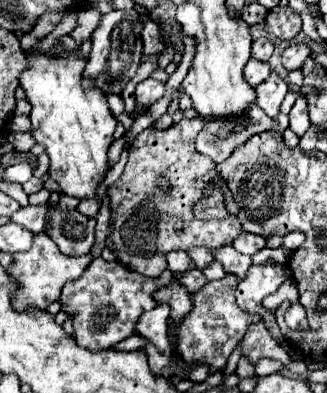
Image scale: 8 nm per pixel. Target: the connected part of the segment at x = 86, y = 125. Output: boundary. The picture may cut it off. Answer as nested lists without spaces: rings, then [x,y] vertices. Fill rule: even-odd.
[[[66,34],[60,36],[52,48],[42,48],[42,40],[36,40],[30,48],[24,50],[26,56],[26,70],[20,74],[20,88],[26,94],[26,100],[32,104],[32,136],[38,144],[46,148],[46,154],[50,156],[50,180],[58,182],[64,194],[74,198],[94,198],[98,184],[106,176],[106,154],[112,144],[112,134],[116,130],[116,120],[108,108],[106,94],[96,88],[92,78],[84,78],[86,58],[80,56],[76,50],[76,42]],[[56,48],[62,48],[58,54]]]

